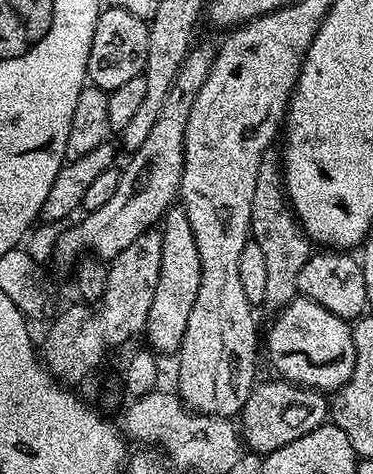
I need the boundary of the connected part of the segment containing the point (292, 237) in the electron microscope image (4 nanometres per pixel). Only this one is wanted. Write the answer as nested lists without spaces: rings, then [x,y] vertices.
[[[265,157],[258,169],[258,181],[254,185],[254,205],[252,206],[251,234],[258,245],[262,245],[262,254],[266,257],[266,291],[268,299],[277,305],[290,304],[297,298],[300,286],[298,277],[302,265],[306,265],[314,247],[304,228],[300,226],[284,190],[282,163],[279,158]]]

